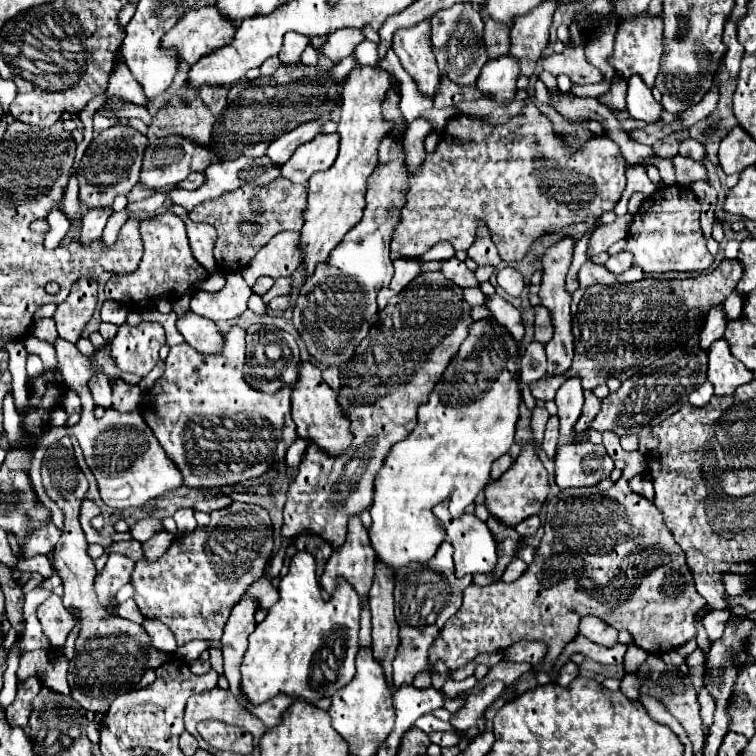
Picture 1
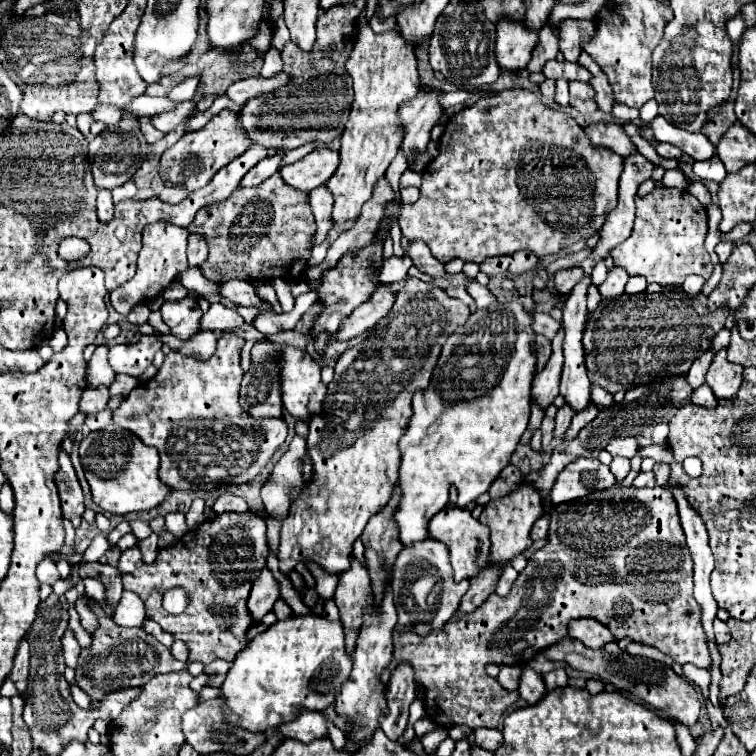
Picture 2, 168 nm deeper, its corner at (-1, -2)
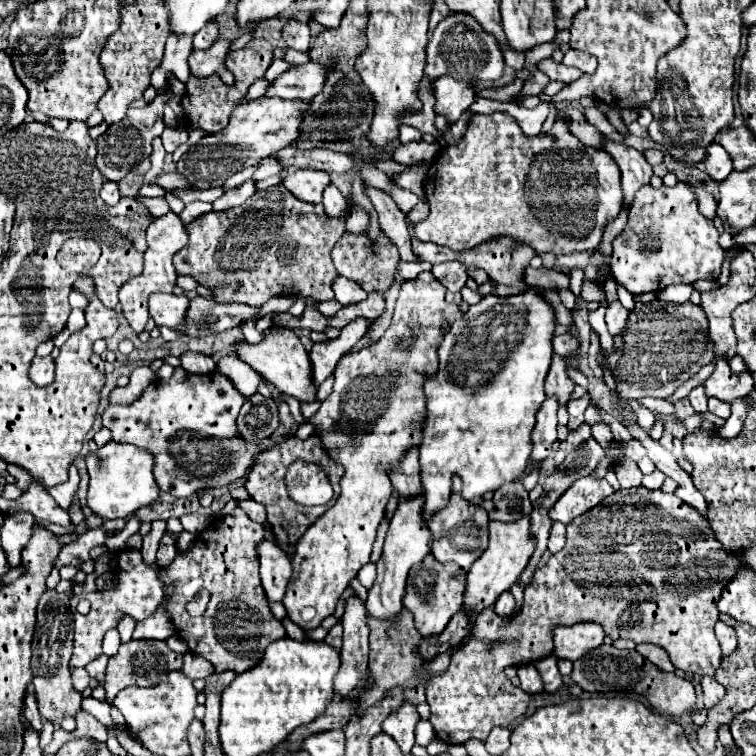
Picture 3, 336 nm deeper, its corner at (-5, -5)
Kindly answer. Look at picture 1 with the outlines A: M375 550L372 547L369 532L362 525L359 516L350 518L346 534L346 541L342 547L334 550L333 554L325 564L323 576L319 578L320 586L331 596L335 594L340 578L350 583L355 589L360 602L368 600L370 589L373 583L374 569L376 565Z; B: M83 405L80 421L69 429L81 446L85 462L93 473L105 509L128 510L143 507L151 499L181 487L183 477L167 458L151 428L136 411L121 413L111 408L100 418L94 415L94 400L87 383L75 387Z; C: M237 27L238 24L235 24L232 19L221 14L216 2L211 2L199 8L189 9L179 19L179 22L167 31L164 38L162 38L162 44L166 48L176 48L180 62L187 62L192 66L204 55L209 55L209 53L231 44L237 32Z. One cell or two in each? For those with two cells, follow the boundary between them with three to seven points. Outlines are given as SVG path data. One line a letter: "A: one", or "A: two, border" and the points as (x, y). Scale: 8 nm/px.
A: one
B: one
C: one

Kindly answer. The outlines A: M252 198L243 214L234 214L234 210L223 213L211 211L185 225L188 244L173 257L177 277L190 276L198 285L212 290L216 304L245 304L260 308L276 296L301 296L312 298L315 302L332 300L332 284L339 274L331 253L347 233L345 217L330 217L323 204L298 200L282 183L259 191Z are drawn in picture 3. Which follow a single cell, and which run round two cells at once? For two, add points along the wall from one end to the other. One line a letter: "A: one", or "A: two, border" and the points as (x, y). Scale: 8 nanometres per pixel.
A: one

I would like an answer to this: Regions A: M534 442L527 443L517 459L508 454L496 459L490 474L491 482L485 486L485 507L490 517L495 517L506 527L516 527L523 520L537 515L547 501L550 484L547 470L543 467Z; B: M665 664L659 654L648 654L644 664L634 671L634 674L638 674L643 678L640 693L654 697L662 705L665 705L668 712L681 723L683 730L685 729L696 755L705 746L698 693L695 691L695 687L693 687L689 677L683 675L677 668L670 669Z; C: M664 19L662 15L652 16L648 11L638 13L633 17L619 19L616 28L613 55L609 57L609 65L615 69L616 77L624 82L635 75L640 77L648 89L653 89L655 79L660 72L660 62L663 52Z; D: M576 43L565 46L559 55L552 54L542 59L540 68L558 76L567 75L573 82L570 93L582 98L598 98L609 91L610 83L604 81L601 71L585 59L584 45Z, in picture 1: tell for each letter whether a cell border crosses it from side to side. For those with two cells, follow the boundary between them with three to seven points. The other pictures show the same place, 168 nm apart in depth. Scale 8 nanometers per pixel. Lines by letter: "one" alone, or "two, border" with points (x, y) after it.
A: two, border (514, 460), (500, 476), (492, 480)
B: one
C: one
D: two, border (602, 80), (596, 83), (573, 84)

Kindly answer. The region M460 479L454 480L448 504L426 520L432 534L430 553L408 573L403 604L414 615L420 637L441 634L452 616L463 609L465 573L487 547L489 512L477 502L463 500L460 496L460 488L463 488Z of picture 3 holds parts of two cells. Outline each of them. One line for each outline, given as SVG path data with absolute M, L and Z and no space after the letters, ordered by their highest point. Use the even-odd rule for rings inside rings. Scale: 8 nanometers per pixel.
M461 478L454 480L448 504L444 508L434 512L426 520L429 531L432 534L430 553L436 557L441 564L453 563L460 567L461 571L467 573L468 569L480 557L487 547L489 539L489 512L484 510L477 502L463 500L460 496Z
M428 553L408 573L403 604L414 615L415 627L420 637L439 635L444 631L452 616L463 609L463 595L466 586L465 572L453 563L441 564Z

